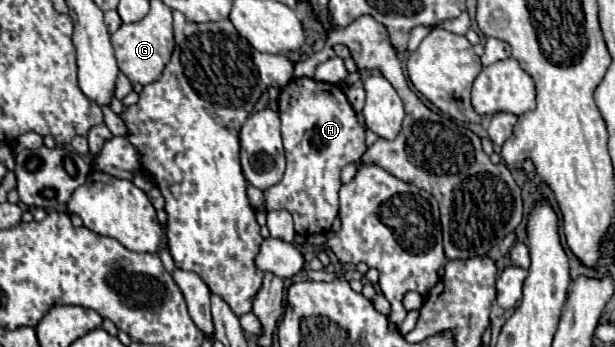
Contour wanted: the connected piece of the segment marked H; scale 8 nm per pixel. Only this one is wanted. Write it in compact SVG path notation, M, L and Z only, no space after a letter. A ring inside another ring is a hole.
M292 79L278 97L282 141L286 153L284 179L266 189L266 209L286 209L294 217L296 233L328 233L338 215L340 169L356 163L366 153L364 127L356 121L356 113L348 103L342 87L316 79Z

